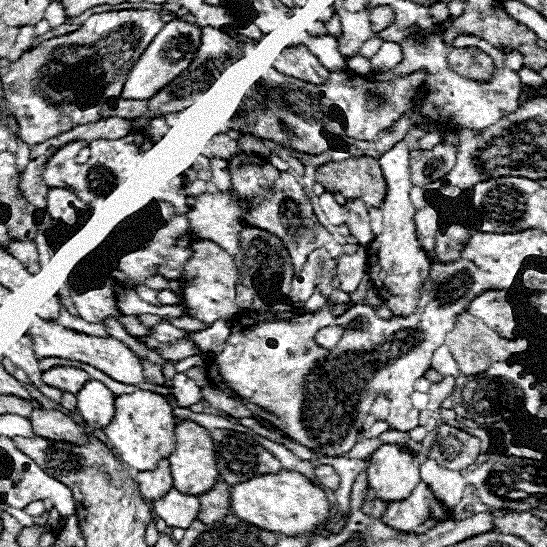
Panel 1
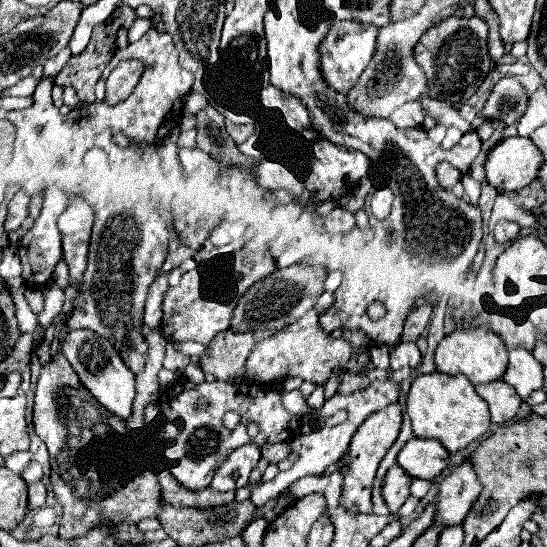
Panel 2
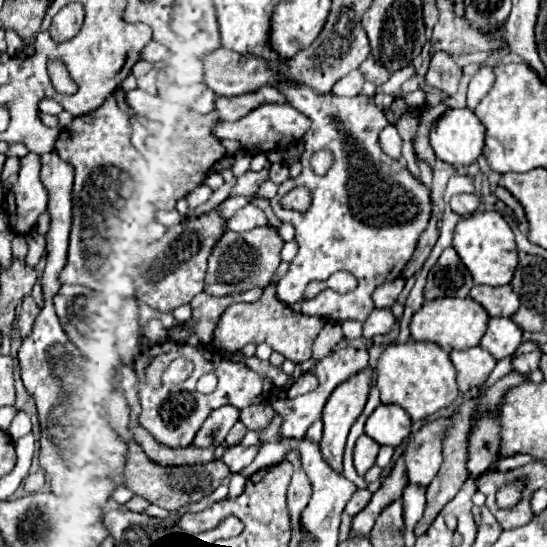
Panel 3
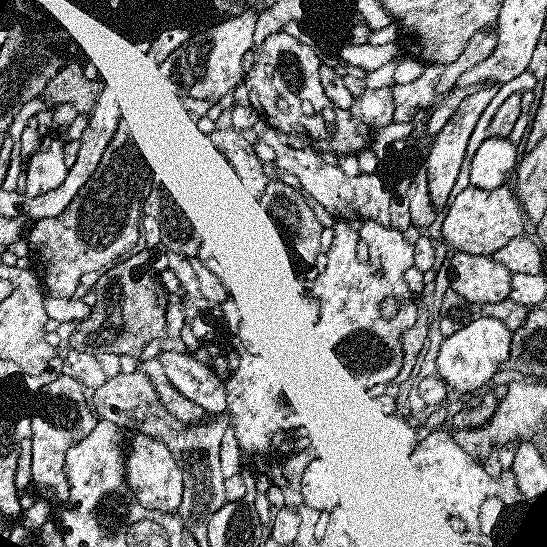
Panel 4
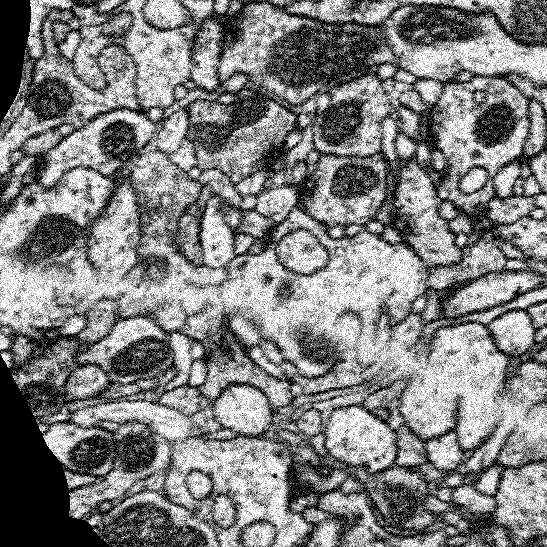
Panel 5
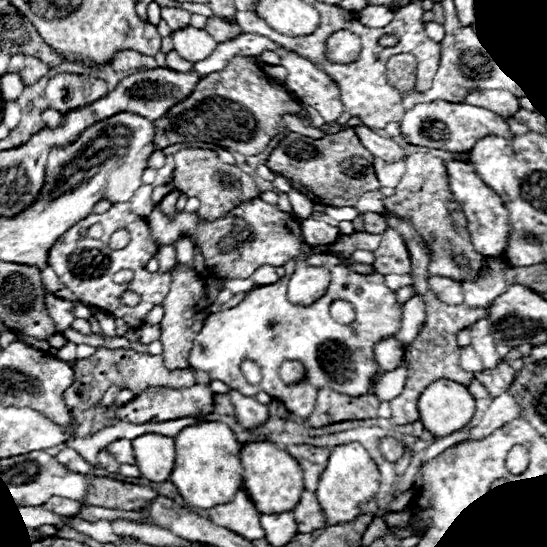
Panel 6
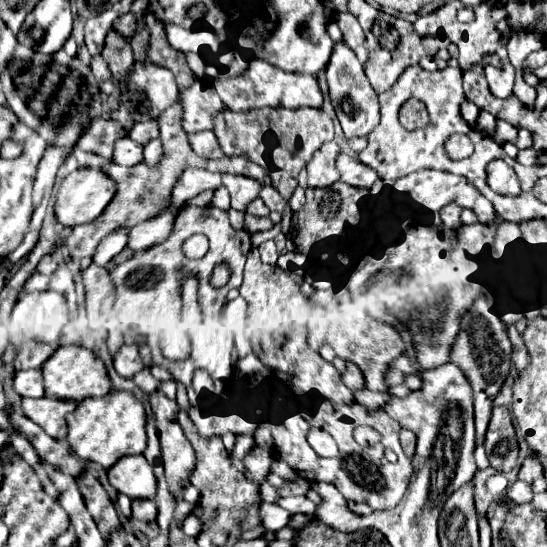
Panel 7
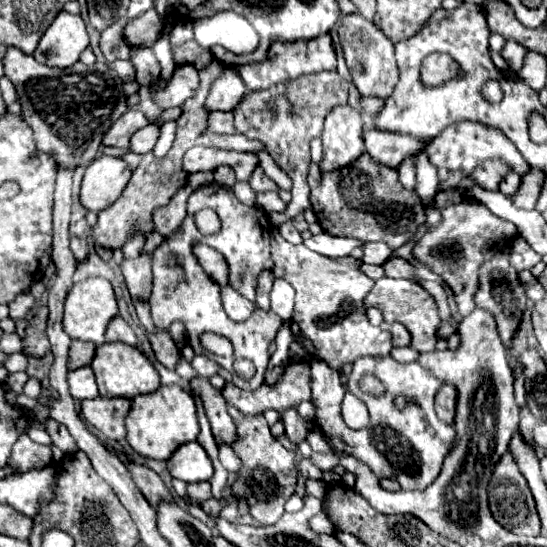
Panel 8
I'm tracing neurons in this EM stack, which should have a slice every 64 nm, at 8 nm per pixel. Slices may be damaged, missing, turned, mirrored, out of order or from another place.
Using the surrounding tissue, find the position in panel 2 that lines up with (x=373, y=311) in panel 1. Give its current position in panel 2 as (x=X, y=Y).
(x=368, y=192)

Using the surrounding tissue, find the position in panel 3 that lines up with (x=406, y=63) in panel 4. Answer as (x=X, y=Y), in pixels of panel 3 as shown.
(x=262, y=461)

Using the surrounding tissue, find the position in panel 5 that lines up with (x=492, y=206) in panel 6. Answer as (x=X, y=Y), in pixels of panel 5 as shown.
(x=106, y=227)

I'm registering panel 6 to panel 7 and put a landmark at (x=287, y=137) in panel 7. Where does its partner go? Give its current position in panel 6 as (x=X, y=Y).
(x=432, y=199)

